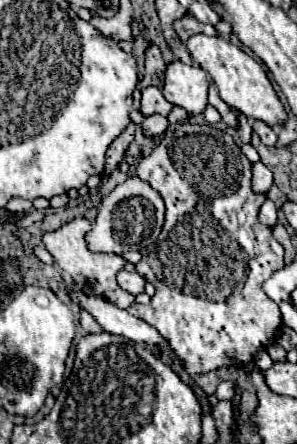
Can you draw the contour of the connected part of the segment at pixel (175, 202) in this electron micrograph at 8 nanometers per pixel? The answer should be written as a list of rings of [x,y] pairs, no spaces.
[[[163,140],[149,156],[145,156],[137,164],[137,176],[149,182],[155,190],[159,190],[167,206],[165,218],[183,218],[197,206],[205,204],[197,196],[197,192],[185,184],[181,174],[171,164],[167,152],[167,140]]]

